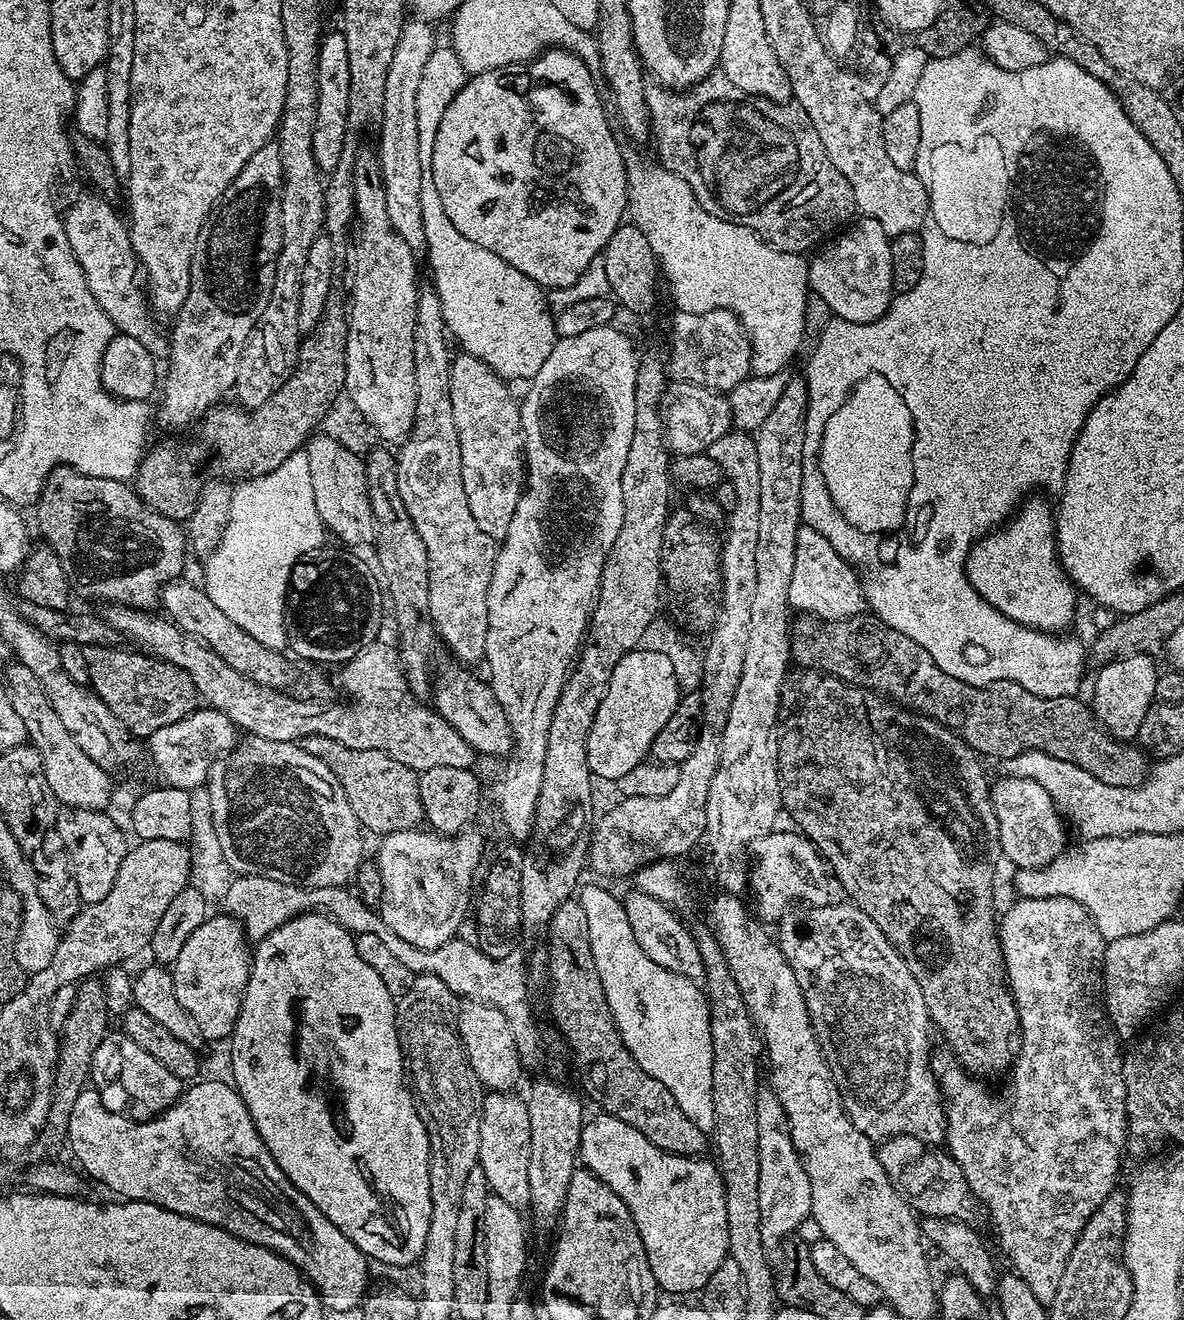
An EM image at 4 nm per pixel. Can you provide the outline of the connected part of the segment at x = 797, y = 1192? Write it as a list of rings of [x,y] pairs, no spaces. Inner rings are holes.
[[[761,1087],[756,1094],[758,1110],[758,1210],[762,1213],[762,1246],[775,1253],[789,1236],[812,1215],[810,1178],[792,1141],[788,1119],[780,1099],[771,1087]]]

